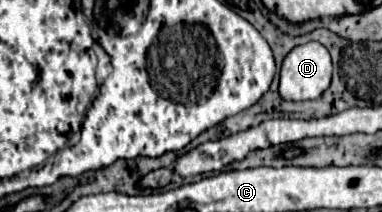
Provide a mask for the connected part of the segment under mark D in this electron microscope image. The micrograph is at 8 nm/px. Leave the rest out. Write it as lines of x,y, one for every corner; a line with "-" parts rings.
319,42
295,46
281,64
279,94
283,100
319,98
331,84
331,56

